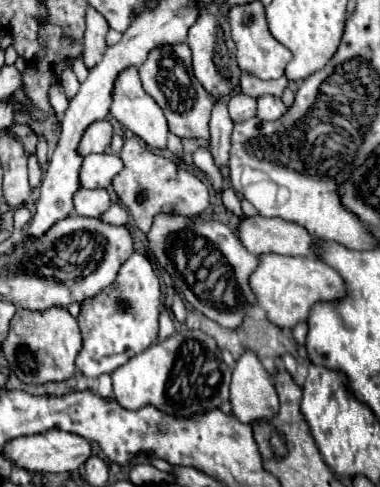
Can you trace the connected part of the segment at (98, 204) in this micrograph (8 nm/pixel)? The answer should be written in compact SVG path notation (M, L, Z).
M80 188L74 196L74 210L78 216L98 218L112 206L112 200L106 190L86 190Z

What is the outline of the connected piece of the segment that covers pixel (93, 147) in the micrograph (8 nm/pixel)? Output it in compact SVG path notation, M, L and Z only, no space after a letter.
M98 120L90 124L90 128L82 136L78 152L82 152L82 156L92 154L92 152L104 152L110 146L112 134L114 134L114 128L108 120Z

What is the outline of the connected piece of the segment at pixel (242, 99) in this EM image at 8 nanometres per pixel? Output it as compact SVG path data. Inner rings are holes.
M234 94L228 100L228 112L232 122L244 122L256 116L256 100L246 94Z

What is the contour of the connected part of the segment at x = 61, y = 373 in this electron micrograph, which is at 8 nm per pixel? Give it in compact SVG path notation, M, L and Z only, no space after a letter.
M18 308L10 322L8 338L2 344L2 352L8 360L10 370L24 384L46 384L70 380L76 374L76 356L82 350L82 332L78 320L64 308L48 308L42 312L30 312Z

